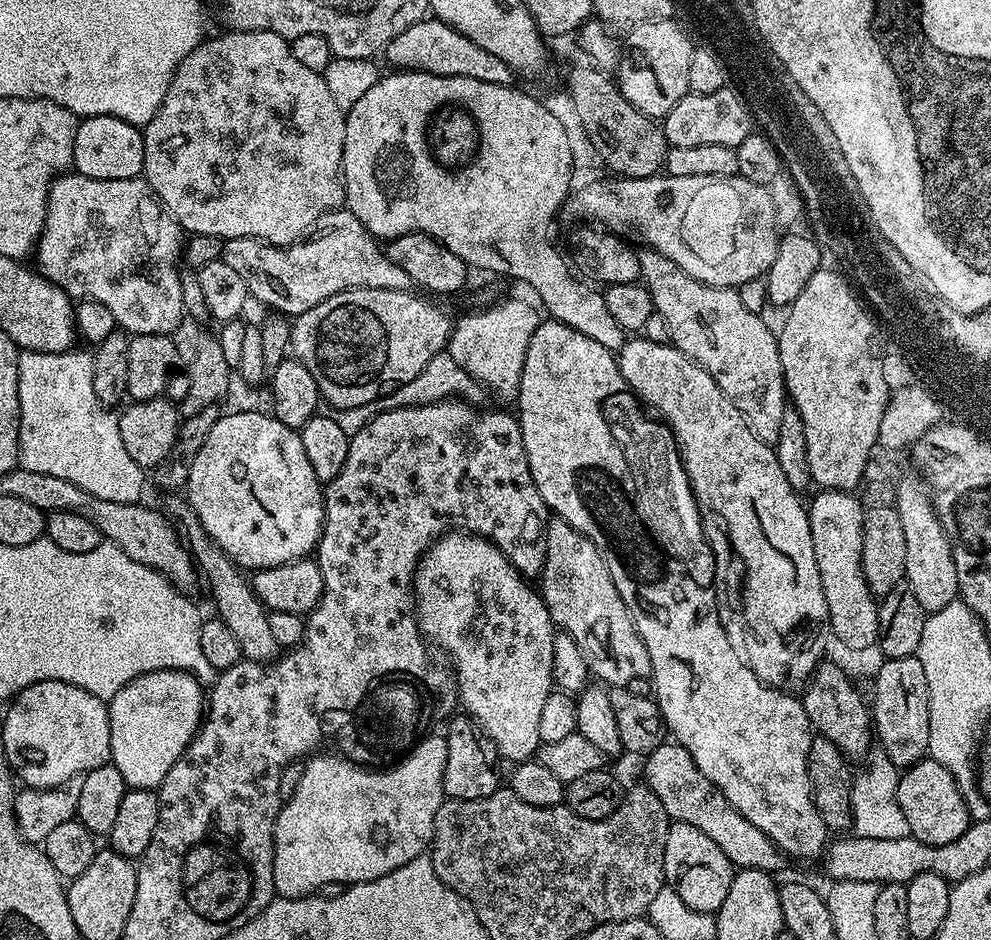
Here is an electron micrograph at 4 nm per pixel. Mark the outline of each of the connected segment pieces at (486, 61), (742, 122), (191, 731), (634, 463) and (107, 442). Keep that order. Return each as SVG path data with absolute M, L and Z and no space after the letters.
M425 18L414 22L414 26L406 26L398 38L391 40L382 53L393 69L409 72L429 72L439 76L461 76L462 78L478 78L478 82L494 82L511 85L514 73L502 58L482 50L482 46L474 46L466 34L458 34L448 24L435 18Z
M725 86L722 90L714 90L714 94L689 92L676 103L674 110L662 117L662 127L664 137L671 146L726 146L736 149L742 146L742 142L746 142L748 136L753 135L754 117L752 109L745 103L740 92L735 87Z
M154 670L122 686L122 690L118 690L118 694L107 701L107 706L110 718L111 764L116 767L118 774L122 774L128 788L156 790L164 783L166 774L170 774L170 766L178 762L178 758L188 748L188 743L195 738L206 711L206 692L200 681L190 672Z
M627 389L608 395L601 408L611 437L622 450L630 478L633 479L633 503L640 520L665 555L684 568L690 578L689 583L700 590L709 589L718 578L716 556L704 534L700 516L702 510L693 494L671 428L659 419L652 420L646 416L647 411L639 397Z
M21 351L18 374L21 457L48 456L47 471L57 473L67 480L91 482L93 485L140 484L146 472L138 466L138 462L134 462L134 458L130 458L130 454L126 454L126 446L122 446L119 415L101 404L98 394L94 394L93 353L76 351Z

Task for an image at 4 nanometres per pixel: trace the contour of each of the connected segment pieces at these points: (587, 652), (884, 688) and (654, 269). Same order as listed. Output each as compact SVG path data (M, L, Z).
M552 518L544 525L544 568L538 577L538 591L544 597L544 605L550 614L552 623L559 631L566 633L574 642L578 642L578 650L588 663L588 671L596 676L604 686L626 686L633 678L649 678L652 674L650 654L638 634L632 621L626 602L622 602L622 594L618 594L618 586L614 586L614 578L610 578L610 570L606 570L606 562L602 562L602 554L570 522Z
M916 655L906 658L885 660L881 669L875 674L870 696L870 713L875 739L879 747L889 756L896 768L903 770L928 756L930 746L930 698L926 686L926 670L922 670L922 662Z
M644 246L638 251L640 280L652 295L652 307L655 315L664 319L668 327L668 338L672 347L685 352L696 364L701 364L714 378L714 382L726 394L752 427L752 432L762 443L772 446L778 438L782 426L782 410L786 406L784 387L784 367L780 361L780 345L775 331L764 325L764 316L751 312L742 304L737 289L715 288L709 284L690 278L676 265L654 249Z

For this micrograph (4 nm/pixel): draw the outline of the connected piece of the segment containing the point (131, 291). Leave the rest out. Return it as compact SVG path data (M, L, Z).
M61 174L49 187L48 214L34 259L40 263L40 275L57 284L73 301L102 302L123 331L132 336L171 336L186 318L180 281L185 243L180 224L161 204L147 180L95 180L79 174Z

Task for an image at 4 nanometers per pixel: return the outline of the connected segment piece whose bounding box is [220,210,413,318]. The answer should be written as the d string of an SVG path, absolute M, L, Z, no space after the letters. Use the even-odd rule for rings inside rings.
M347 210L327 212L322 218L318 218L316 227L309 235L287 246L265 244L263 240L251 240L250 238L226 240L220 259L240 275L242 282L246 282L249 297L253 301L261 300L268 310L289 318L301 316L306 310L318 306L318 302L326 302L326 298L346 290L369 288L370 290L406 292L413 287L410 274L406 274L402 266L394 266L394 262L390 262L387 251L381 247L376 237L368 233L366 226L362 226L358 217Z

